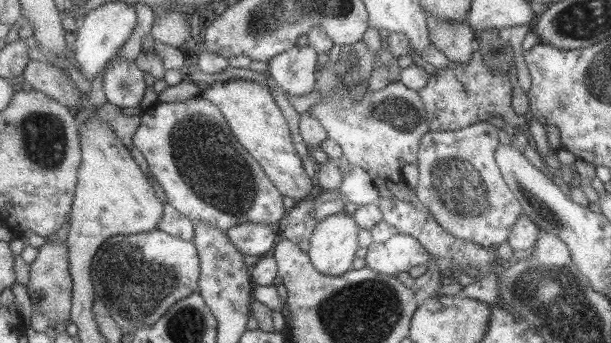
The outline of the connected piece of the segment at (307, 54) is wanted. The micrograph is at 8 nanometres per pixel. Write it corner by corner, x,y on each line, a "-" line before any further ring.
295,44
267,60
268,73
290,95
304,95
315,87
317,53
309,44

